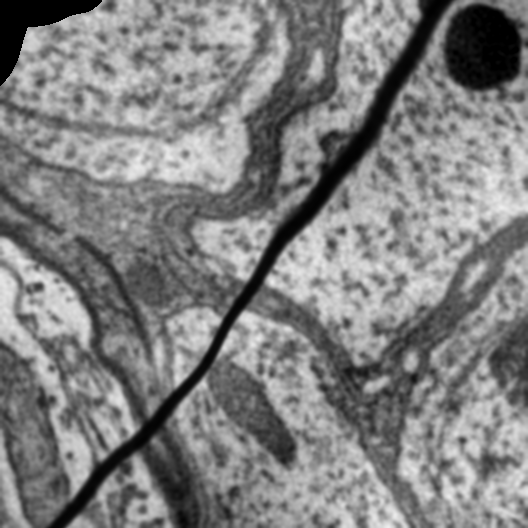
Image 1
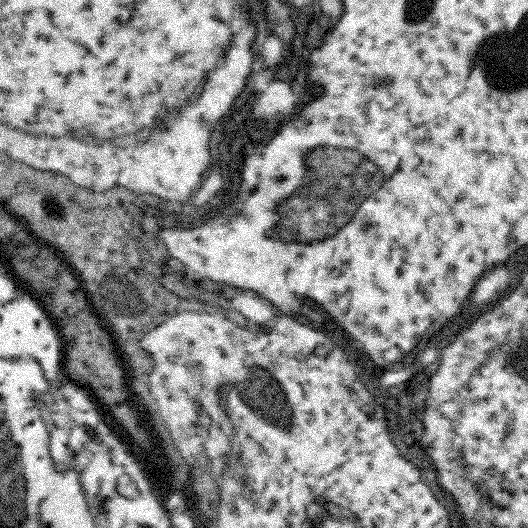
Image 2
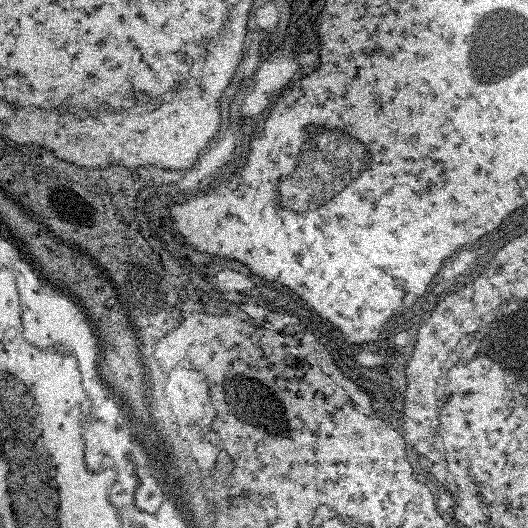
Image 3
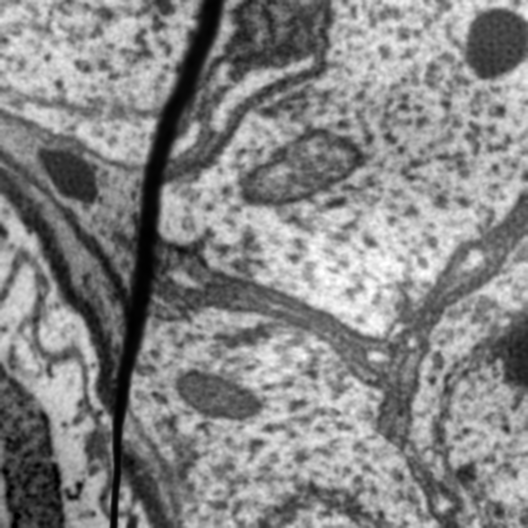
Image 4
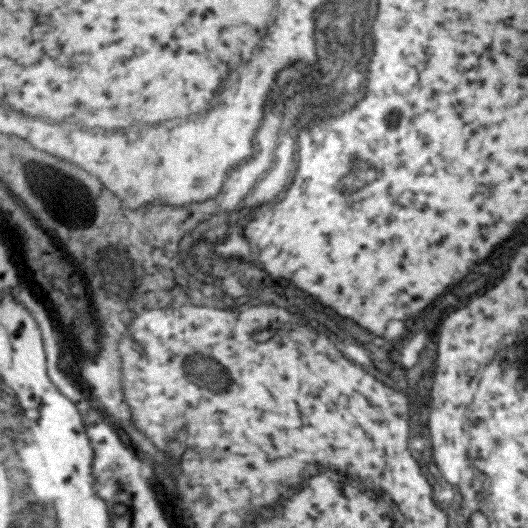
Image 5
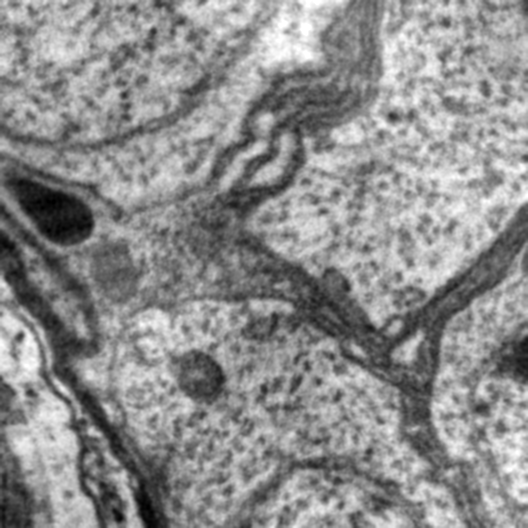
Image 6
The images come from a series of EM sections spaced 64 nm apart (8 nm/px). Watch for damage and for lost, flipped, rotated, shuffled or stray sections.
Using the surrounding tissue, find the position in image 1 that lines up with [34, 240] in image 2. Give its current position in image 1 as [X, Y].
[51, 231]

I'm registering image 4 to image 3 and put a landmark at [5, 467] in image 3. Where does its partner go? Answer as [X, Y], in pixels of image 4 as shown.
[4, 479]

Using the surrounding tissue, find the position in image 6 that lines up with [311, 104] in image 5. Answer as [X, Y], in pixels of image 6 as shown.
[312, 101]

